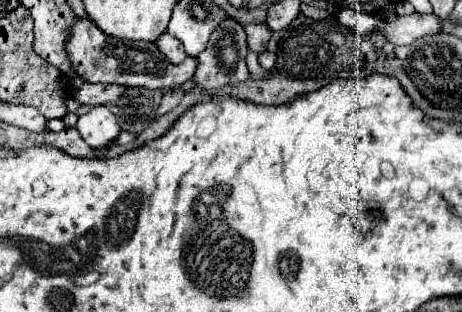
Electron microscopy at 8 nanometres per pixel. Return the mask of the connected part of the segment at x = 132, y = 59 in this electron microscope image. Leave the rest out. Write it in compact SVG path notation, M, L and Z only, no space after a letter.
M76 18L66 34L66 54L74 72L88 82L122 84L122 86L144 86L152 90L170 90L194 76L196 58L186 58L180 64L170 64L152 42L134 42L124 38L104 36L92 18Z

